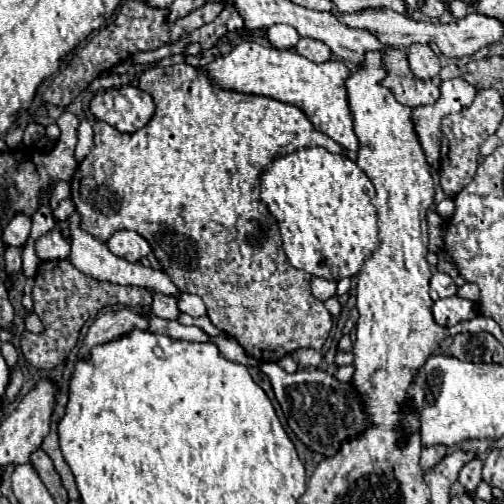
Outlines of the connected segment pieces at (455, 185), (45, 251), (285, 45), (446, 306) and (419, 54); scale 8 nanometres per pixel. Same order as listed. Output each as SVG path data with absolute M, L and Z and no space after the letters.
M481 89L469 109L447 115L443 119L443 139L441 141L441 187L449 197L455 197L475 175L479 161L481 143L493 135L503 119L503 103L501 95L495 89Z
M49 231L35 241L35 253L41 261L65 259L69 255L69 243L63 239L61 231Z
M273 25L267 29L267 39L275 49L293 49L301 37L291 25Z
M445 297L433 303L433 319L443 327L453 327L457 323L469 321L477 315L477 305L463 297Z
M411 45L407 57L409 57L409 67L413 75L423 81L437 77L437 73L441 71L439 57L429 49L429 45Z

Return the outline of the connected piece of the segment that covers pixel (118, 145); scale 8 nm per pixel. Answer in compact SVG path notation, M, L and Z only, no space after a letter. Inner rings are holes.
M175 63L175 65L167 65L167 67L147 69L141 75L141 79L139 79L139 89L149 93L153 97L153 103L155 103L155 113L149 119L147 127L143 127L143 129L139 129L135 133L121 133L121 131L113 129L111 125L107 125L105 121L95 121L95 125L93 125L95 143L93 143L89 155L77 165L75 175L71 177L71 201L75 203L75 209L81 215L81 227L87 233L91 233L95 239L103 241L103 243L111 235L121 231L121 229L131 229L131 231L137 231L139 235L145 235L147 241L151 243L151 247L155 249L153 253L159 259L159 263L163 265L163 271L171 277L171 281L177 285L177 289L185 291L185 293L199 295L203 299L203 303L207 305L207 315L209 315L211 323L215 327L219 327L223 333L235 337L239 341L239 345L245 349L245 353L249 353L255 361L259 361L259 363L277 363L285 355L289 355L289 353L293 353L297 349L305 349L305 347L321 351L323 343L329 337L329 331L333 327L331 315L325 309L325 305L311 295L311 275L291 267L291 263L287 261L285 251L281 247L281 235L279 235L277 221L267 211L267 207L261 203L261 197L259 197L259 177L261 177L263 169L273 159L283 157L287 153L293 153L297 149L303 149L303 147L325 147L331 153L343 153L341 145L337 145L325 133L317 131L299 107L287 105L287 103L281 103L281 101L275 101L275 99L269 99L269 97L257 97L257 95L245 95L245 93L235 93L235 91L223 91L219 87L213 87L211 81L203 75L201 69L191 67L187 63ZM143 223L161 225L163 229L167 229L167 233L165 231L159 231L159 233L139 231L139 227Z

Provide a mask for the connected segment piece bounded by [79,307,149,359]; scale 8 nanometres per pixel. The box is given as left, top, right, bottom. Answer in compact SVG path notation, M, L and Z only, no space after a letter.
M127 307L101 313L95 319L95 323L89 327L79 357L87 359L89 349L93 345L107 343L107 341L117 339L117 337L121 337L121 335L125 335L125 333L129 333L133 329L149 329L149 319L143 317L141 313L133 311L133 309L127 309Z

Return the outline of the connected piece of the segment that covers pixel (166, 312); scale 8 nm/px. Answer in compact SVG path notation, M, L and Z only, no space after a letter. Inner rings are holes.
M155 293L153 295L153 315L167 319L167 321L177 321L181 311L177 309L177 297L165 297L163 293Z

